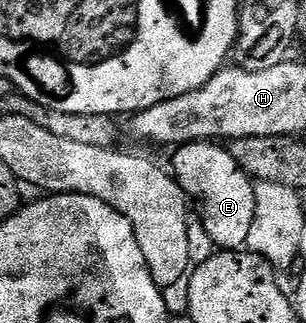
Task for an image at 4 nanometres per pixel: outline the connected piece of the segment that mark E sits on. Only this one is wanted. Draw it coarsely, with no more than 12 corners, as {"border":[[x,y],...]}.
{"border":[[219,142],[182,143],[170,174],[220,251],[247,248],[254,183]]}

